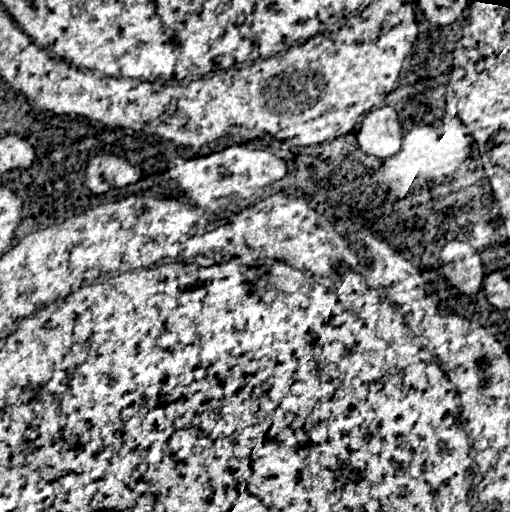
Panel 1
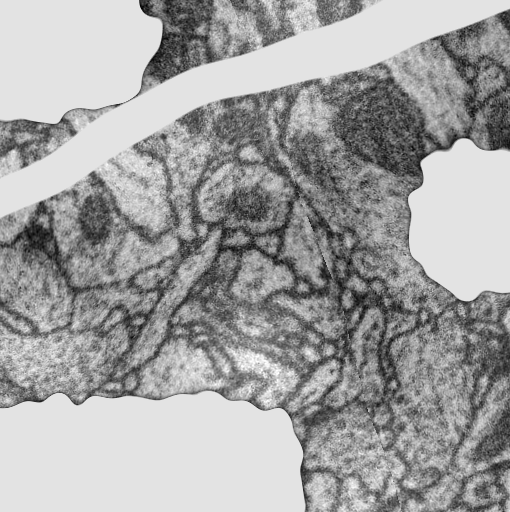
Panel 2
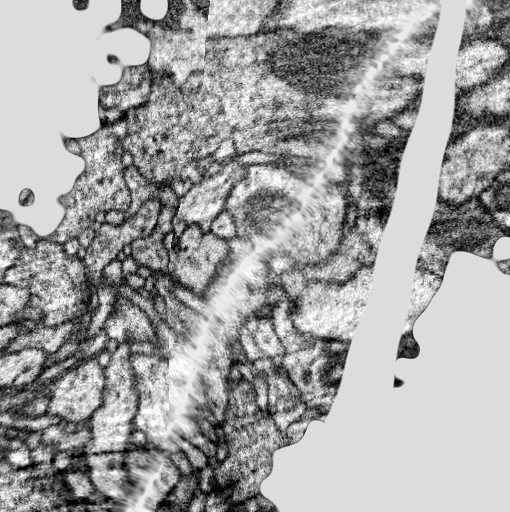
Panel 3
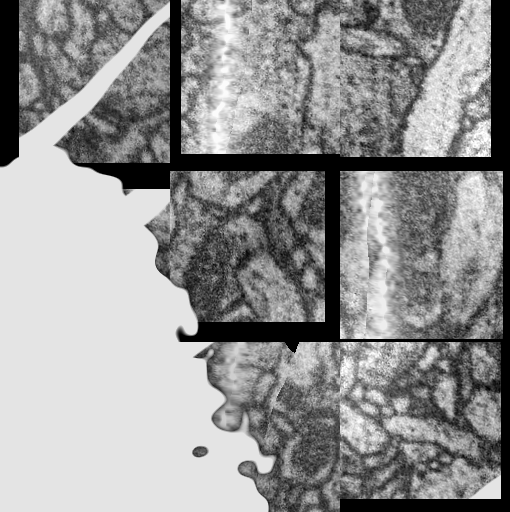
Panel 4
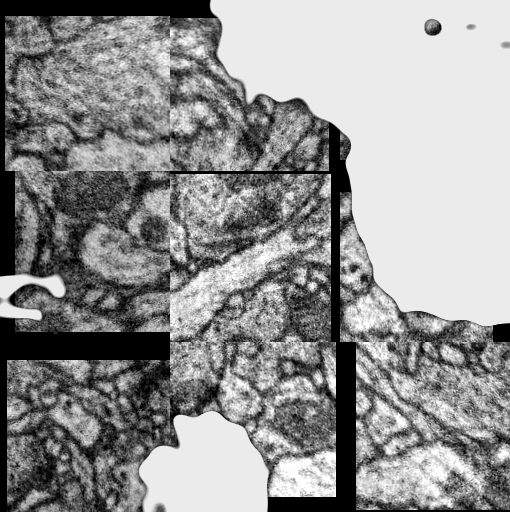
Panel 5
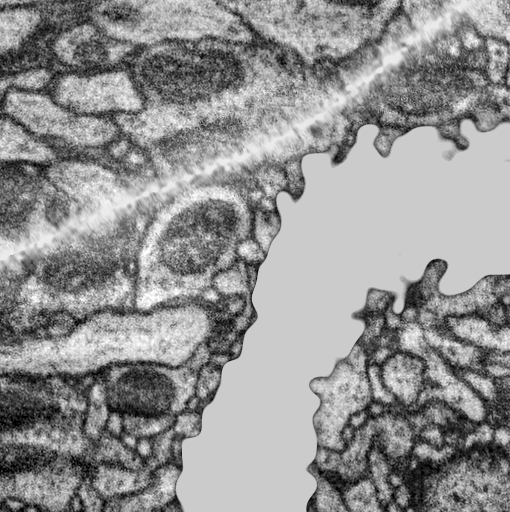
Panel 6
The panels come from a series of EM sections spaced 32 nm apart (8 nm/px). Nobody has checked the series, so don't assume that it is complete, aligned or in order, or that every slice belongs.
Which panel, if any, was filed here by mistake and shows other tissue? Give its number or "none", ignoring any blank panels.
1

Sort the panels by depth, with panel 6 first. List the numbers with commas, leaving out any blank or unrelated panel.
6, 5, 4, 3, 2

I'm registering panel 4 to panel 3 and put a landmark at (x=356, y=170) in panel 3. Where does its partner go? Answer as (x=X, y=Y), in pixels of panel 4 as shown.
(x=258, y=224)

